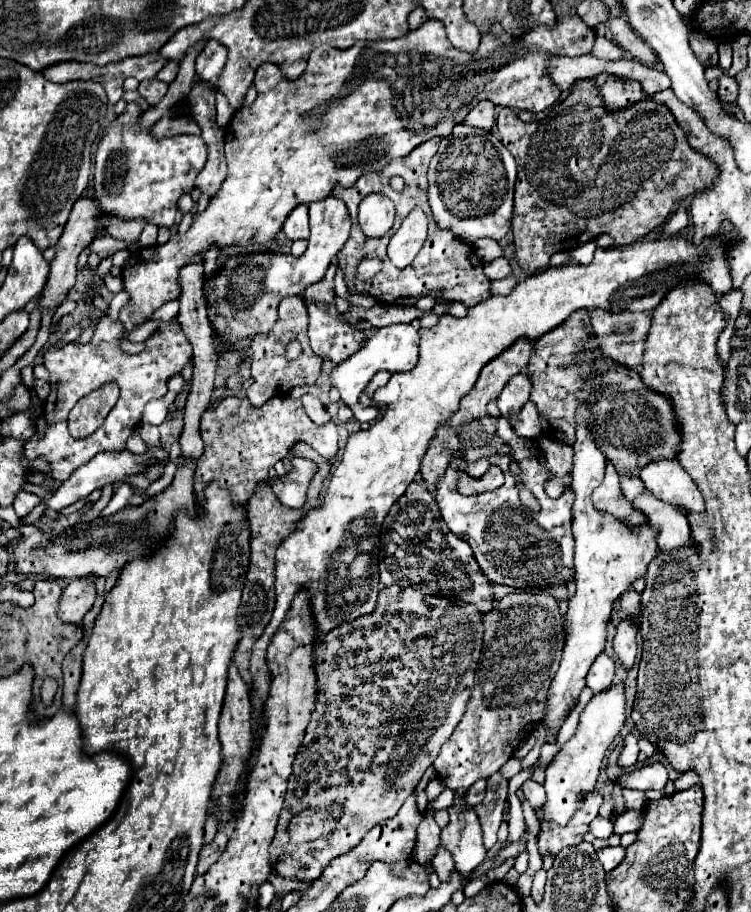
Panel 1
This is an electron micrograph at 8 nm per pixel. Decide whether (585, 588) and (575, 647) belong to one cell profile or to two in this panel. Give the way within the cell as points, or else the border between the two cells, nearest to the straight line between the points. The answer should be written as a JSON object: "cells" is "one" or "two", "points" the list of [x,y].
{"cells":"one","points":[[579,618]]}

